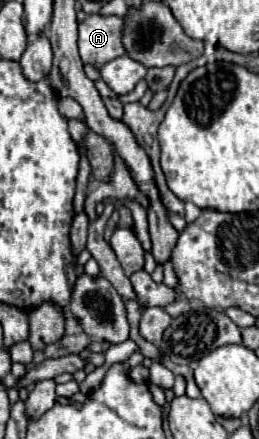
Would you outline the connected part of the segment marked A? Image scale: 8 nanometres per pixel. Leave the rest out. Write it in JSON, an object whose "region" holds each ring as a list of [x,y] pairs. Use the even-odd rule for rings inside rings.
{"region":[[[88,16],[78,24],[78,50],[84,64],[102,68],[106,62],[124,54],[120,42],[124,18],[120,16]]]}

